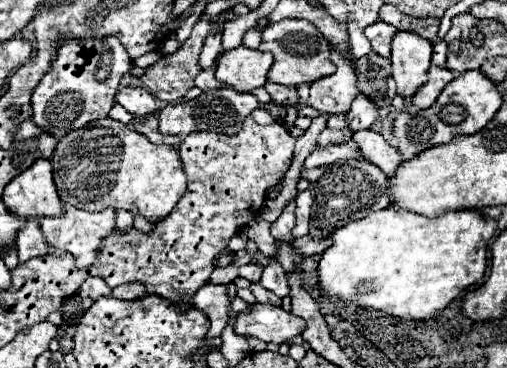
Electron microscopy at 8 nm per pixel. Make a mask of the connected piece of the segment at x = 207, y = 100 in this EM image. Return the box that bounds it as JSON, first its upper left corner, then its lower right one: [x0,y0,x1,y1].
[159,87,259,137]

